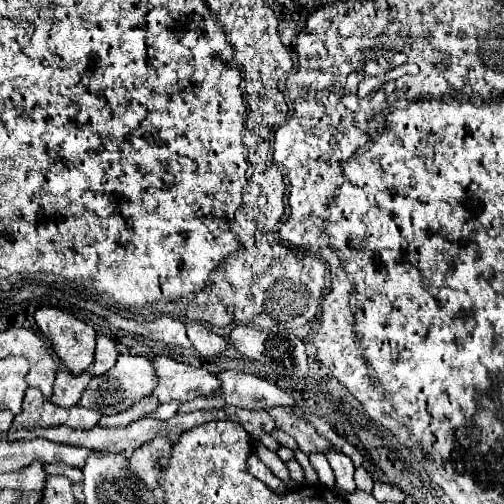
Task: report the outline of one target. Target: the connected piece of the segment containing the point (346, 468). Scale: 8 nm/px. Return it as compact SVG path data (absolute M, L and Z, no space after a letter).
M328 451L326 453L328 463L336 475L336 491L340 497L348 497L350 493L356 491L356 483L354 483L354 465L352 461L340 453L340 451Z

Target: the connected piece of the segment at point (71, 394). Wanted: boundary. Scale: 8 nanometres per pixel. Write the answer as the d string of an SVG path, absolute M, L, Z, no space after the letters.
M66 369L58 371L56 375L56 383L54 383L54 395L52 395L52 401L60 407L72 407L78 403L78 399L82 397L84 389L88 387L92 375L88 371L80 373L80 375L74 375Z

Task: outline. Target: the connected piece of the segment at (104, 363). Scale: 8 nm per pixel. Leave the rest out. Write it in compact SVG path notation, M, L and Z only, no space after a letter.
M104 335L96 337L96 355L94 355L94 365L92 365L92 373L94 375L104 375L114 363L116 363L118 351L114 347L114 341L110 341Z

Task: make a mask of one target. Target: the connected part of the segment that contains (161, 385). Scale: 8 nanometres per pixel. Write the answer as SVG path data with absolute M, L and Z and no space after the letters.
M164 355L152 357L152 363L158 375L158 387L152 395L158 397L160 403L186 403L200 395L210 397L220 389L220 381L216 379L216 375L208 373L206 369L194 369Z

